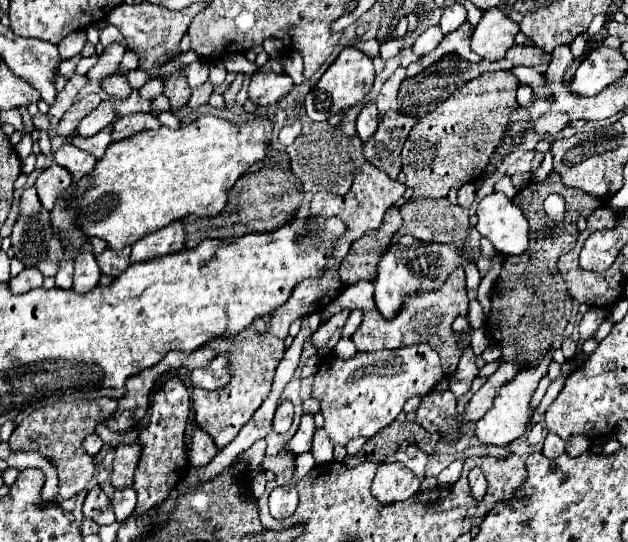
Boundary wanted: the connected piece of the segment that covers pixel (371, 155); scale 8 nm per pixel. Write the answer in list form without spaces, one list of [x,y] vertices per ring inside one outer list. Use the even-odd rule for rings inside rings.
[[[390,111],[378,123],[376,133],[364,143],[364,155],[368,161],[382,169],[390,179],[396,179],[400,173],[400,151],[414,125],[414,117]]]

